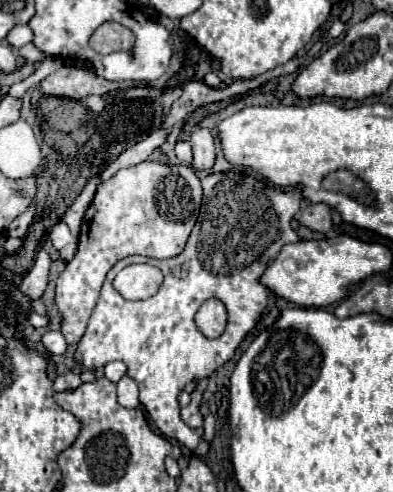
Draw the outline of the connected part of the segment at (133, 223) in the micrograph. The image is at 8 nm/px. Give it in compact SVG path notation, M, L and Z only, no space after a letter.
M143 161L121 169L97 187L87 207L79 235L79 249L57 277L57 311L61 315L61 333L67 343L79 343L85 333L91 311L99 299L107 271L123 257L145 255L169 259L183 251L201 207L201 183L189 165L163 165Z

